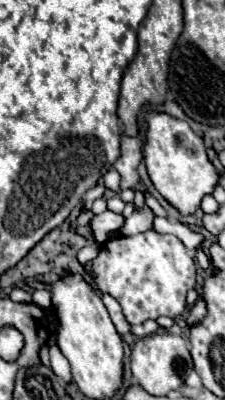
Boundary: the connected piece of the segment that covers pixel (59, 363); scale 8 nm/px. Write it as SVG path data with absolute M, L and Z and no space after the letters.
M51 346L51 348L49 348L49 354L51 354L51 368L53 368L53 372L55 372L61 380L65 380L65 382L69 384L69 382L71 382L69 362L65 360L65 356L61 356L61 350L59 350L57 346Z

